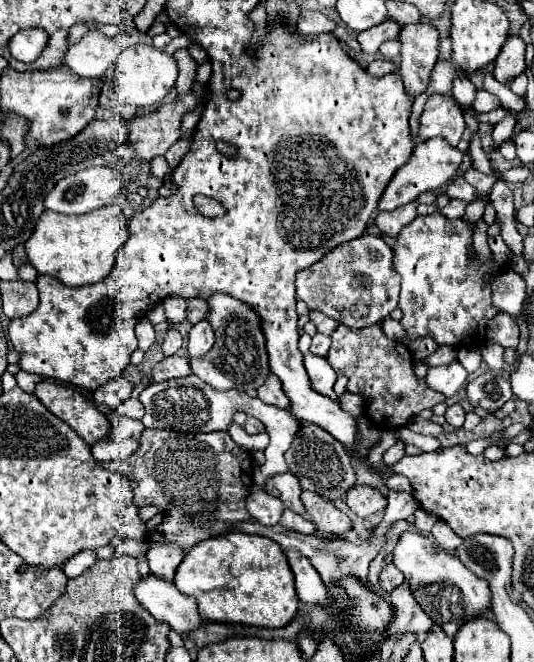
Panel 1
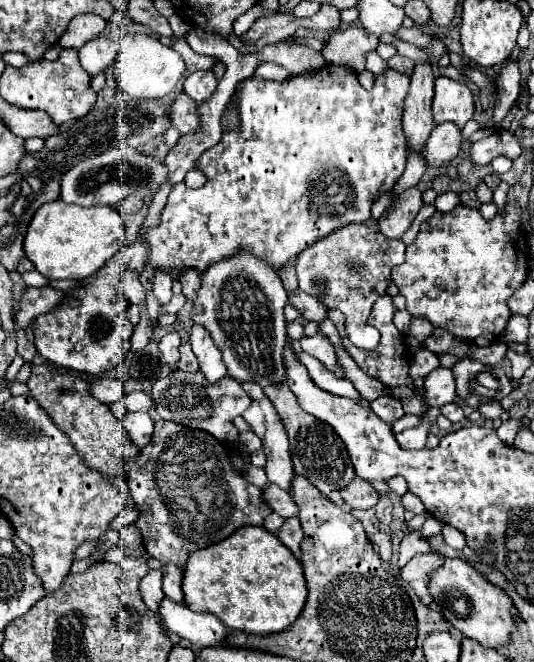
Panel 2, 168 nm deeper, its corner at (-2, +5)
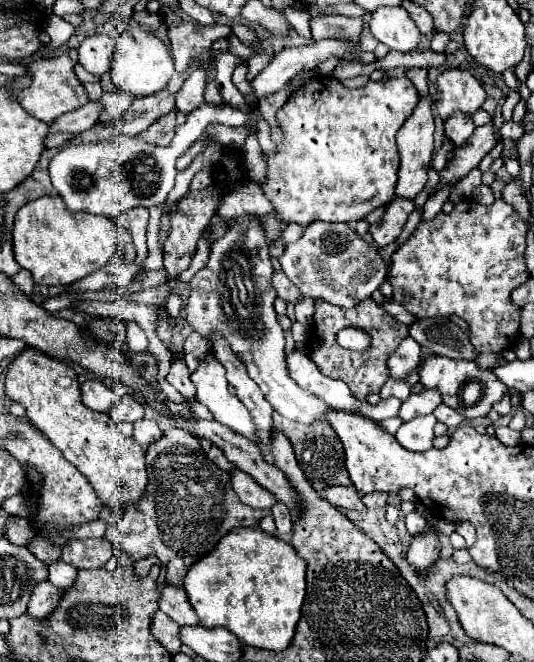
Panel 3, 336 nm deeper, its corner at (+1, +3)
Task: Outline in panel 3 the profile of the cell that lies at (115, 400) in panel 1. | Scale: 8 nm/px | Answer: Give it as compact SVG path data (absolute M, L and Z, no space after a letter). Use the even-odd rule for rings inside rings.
M89 379L81 385L81 397L83 403L93 411L109 411L109 407L113 407L113 403L119 399L111 387L97 379Z

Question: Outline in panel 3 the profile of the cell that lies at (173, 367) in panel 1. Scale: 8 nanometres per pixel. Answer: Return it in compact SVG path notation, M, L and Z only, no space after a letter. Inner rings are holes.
M191 333L187 339L185 339L185 347L183 347L183 359L189 367L189 371L193 373L199 365L199 361L207 355L207 351L211 351L211 345L207 339L203 339L201 335L195 335Z

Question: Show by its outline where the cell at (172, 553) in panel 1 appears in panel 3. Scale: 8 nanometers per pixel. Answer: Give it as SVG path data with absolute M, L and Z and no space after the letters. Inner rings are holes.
M163 583L159 609L167 613L175 623L179 625L199 625L199 619L181 587L173 587L169 583Z

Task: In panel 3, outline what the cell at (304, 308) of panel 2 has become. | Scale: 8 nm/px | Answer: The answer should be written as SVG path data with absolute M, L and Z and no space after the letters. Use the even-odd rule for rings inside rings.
M275 271L273 275L273 287L277 291L277 295L285 301L285 303L297 303L301 299L301 291L297 291L297 287L283 275L283 271Z

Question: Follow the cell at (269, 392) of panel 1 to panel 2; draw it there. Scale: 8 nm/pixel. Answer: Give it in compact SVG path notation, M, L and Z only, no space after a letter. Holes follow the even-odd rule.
M270 385L268 389L264 389L264 393L274 403L276 411L280 413L280 417L284 421L284 427L286 427L286 433L290 439L294 471L298 475L304 475L324 495L328 495L330 491L340 491L346 485L350 485L350 481L356 477L356 473L354 473L350 455L346 451L346 445L342 443L338 433L328 423L322 423L314 415L306 413L298 405L298 399L288 389L288 385Z

